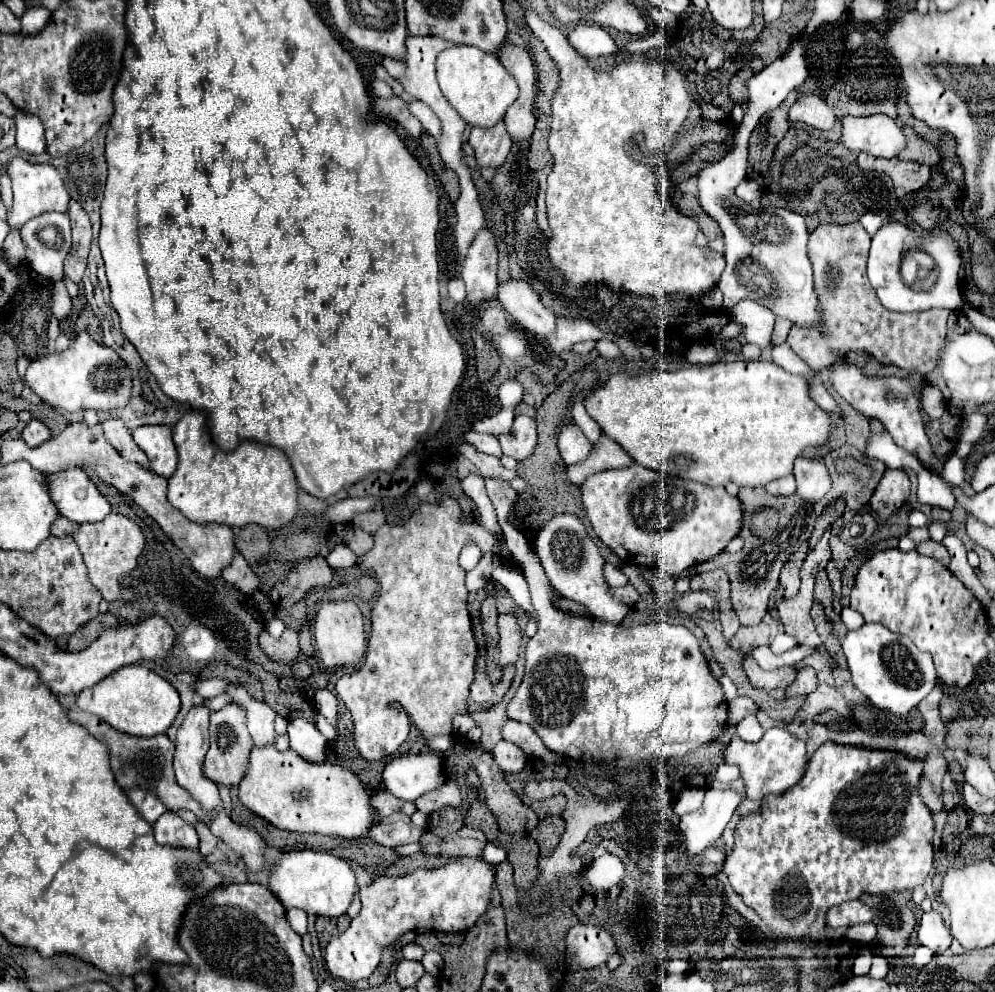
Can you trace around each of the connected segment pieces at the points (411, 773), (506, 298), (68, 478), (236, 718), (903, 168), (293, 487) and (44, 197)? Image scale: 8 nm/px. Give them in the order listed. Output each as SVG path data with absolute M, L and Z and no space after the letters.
M425 752L425 754L413 754L413 756L399 756L395 760L391 760L385 770L383 770L383 782L385 788L395 794L401 800L417 800L419 796L423 796L425 792L431 792L439 786L445 784L445 762L439 754L433 752Z
M507 278L497 286L497 298L501 306L521 324L525 330L541 336L549 336L555 328L555 314L543 306L541 296L533 284L523 278Z
M65 468L51 474L45 474L47 480L47 490L49 496L57 508L57 512L65 518L69 518L75 524L85 524L85 522L99 522L103 520L107 514L111 514L111 506L105 500L105 496L97 490L95 482L89 478L89 474L81 468Z
M235 704L225 706L219 712L213 712L211 716L211 746L205 756L203 776L213 780L215 784L223 786L235 786L241 782L241 776L245 774L245 760L249 756L249 748L253 746L253 740L245 728L245 712L237 708Z
M859 154L857 156L857 166L861 170L875 170L887 174L893 184L895 184L895 194L897 198L903 198L919 188L923 188L929 178L931 178L931 168L913 164L913 162L903 162L897 158L873 158L869 154Z
M189 410L175 426L173 426L173 442L177 446L179 464L173 476L169 478L167 500L173 508L183 512L191 522L197 524L225 524L225 526L247 526L259 524L263 528L279 530L287 526L297 516L297 480L287 456L271 446L259 442L243 442L233 452L219 450L207 430L205 414L197 410Z
M15 156L7 164L7 174L13 182L13 206L7 210L9 228L21 228L27 220L43 214L43 212L67 212L69 194L63 186L59 172L51 164L31 164L21 156Z

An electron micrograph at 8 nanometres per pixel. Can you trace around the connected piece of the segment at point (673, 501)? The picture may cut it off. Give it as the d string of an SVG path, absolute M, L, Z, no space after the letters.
M631 464L621 470L605 470L589 476L583 490L583 506L587 518L601 538L623 562L639 566L655 566L667 576L679 576L687 568L707 562L739 534L743 526L743 510L737 496L727 494L725 488L711 488L693 480L683 480L679 476L669 476L657 470L647 470L639 464Z

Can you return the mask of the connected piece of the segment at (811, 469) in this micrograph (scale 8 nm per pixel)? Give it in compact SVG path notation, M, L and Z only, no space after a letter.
M795 460L795 480L797 480L797 494L805 500L821 500L829 488L831 478L823 460Z

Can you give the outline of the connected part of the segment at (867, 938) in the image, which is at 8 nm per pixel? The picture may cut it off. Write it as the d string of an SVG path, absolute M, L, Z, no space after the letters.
M867 922L867 924L855 924L847 930L847 938L853 940L853 942L859 942L859 944L869 944L873 942L877 936L875 932L875 924L873 922Z

